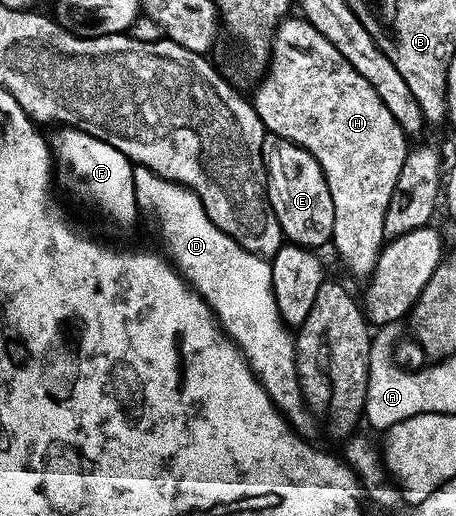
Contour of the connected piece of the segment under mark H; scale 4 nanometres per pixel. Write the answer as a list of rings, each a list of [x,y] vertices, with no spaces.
[[[285,18],[276,28],[272,41],[272,58],[268,71],[255,85],[254,107],[264,123],[265,133],[281,136],[305,148],[324,171],[326,186],[330,186],[330,198],[334,198],[334,230],[331,243],[336,244],[344,258],[344,264],[356,276],[371,277],[380,249],[386,243],[384,223],[398,174],[410,151],[409,137],[398,126],[394,114],[386,108],[386,102],[378,96],[370,84],[322,36],[303,18]]]

